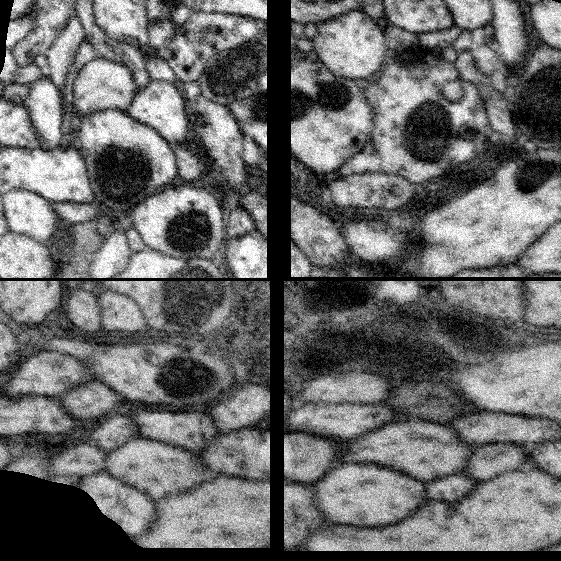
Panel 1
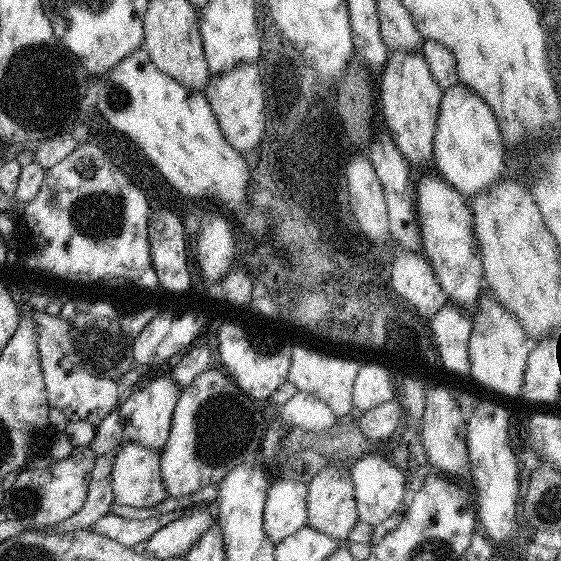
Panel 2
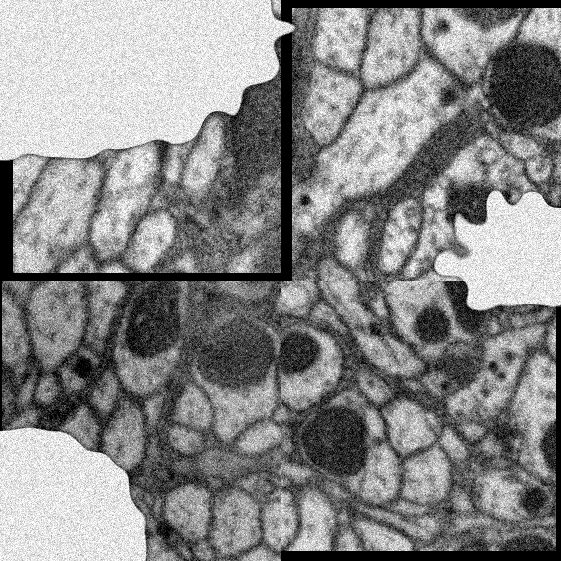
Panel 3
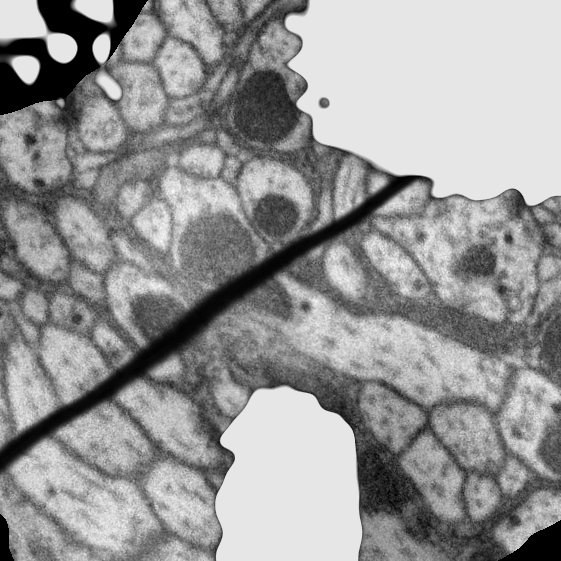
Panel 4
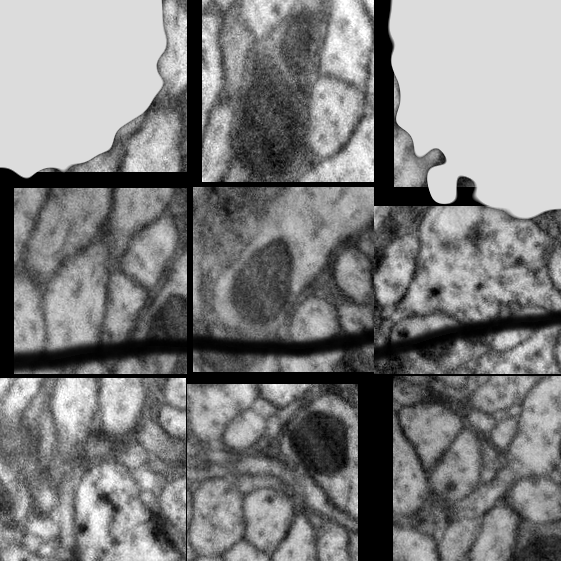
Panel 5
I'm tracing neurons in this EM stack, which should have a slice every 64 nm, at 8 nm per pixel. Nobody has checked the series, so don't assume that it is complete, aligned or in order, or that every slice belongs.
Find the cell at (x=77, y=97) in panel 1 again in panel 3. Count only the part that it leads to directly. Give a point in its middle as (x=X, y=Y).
(x=427, y=478)

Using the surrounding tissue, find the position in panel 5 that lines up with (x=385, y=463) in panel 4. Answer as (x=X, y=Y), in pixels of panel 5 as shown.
(x=308, y=65)

